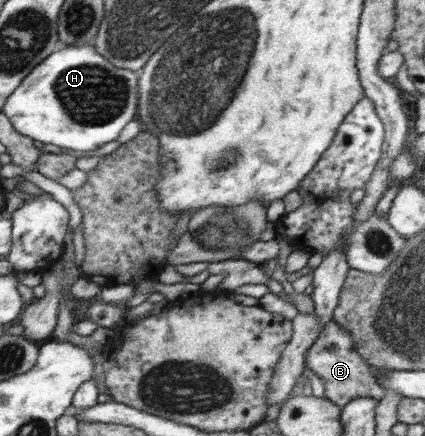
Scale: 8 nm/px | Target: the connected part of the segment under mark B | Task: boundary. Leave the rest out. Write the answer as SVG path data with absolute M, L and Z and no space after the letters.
M337 321L330 322L319 332L316 341L305 352L305 364L320 379L324 386L324 397L343 407L356 396L382 398L383 390L376 379L375 372L366 361L362 360L354 350L352 336Z

